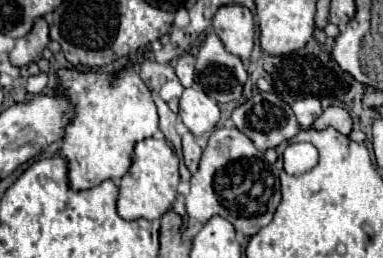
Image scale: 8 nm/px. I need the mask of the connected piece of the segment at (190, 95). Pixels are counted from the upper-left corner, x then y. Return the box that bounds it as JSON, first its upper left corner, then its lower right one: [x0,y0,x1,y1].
[179,88,219,134]

